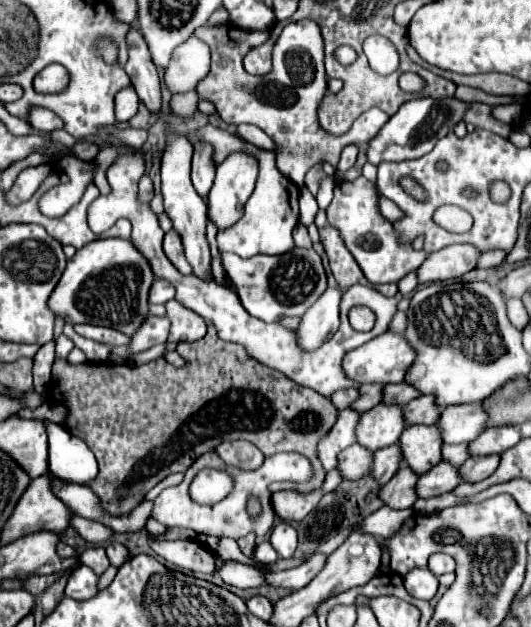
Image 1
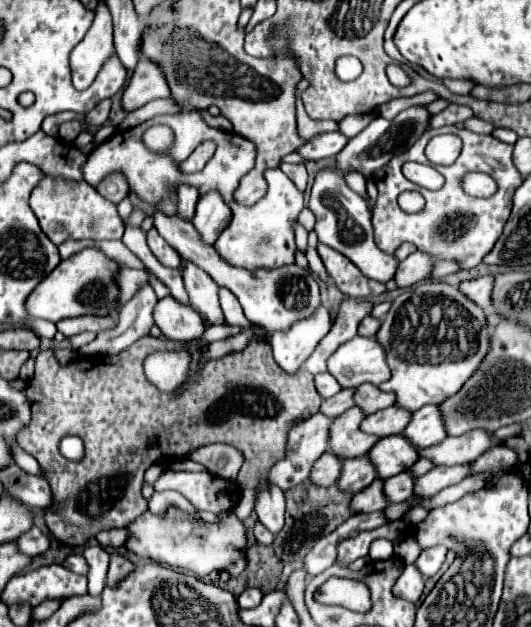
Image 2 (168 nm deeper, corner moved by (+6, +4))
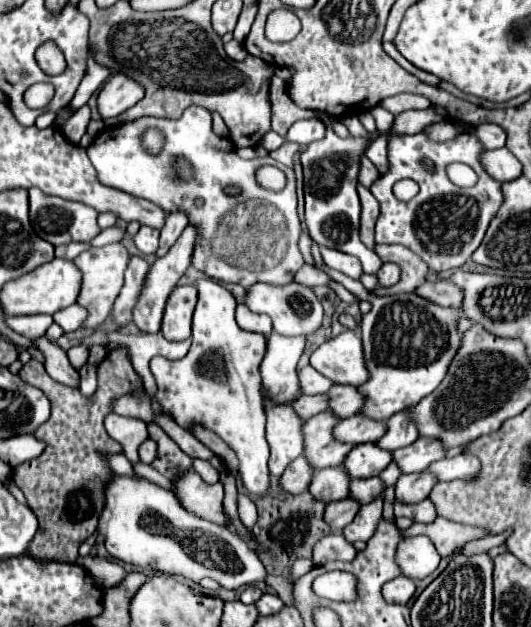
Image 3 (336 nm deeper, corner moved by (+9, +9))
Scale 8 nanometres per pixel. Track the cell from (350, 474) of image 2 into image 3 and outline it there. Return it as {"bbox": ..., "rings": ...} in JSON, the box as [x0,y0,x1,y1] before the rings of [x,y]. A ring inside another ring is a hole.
{"bbox":[308,466,350,502],"rings":[[[342,466],[324,468],[322,472],[314,474],[308,492],[324,502],[342,500],[350,494],[350,476],[346,476],[346,470]]]}

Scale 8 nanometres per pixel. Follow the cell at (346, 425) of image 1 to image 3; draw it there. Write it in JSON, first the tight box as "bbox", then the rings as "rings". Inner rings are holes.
{"bbox":[266,406,304,476],"rings":[[[278,406],[266,410],[266,440],[270,444],[270,474],[282,476],[288,464],[304,454],[302,420],[290,406]]]}

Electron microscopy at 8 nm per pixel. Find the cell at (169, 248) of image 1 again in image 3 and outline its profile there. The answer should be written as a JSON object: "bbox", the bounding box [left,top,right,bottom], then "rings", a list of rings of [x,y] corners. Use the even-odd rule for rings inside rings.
{"bbox":[134,226,160,254],"rings":[[[142,226],[134,236],[134,244],[142,254],[154,254],[158,250],[158,238],[160,238],[160,232],[156,228]]]}

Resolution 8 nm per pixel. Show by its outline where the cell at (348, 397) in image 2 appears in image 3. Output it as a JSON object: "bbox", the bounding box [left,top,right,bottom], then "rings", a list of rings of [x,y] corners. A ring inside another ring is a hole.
{"bbox":[294,394,328,418],"rings":[[[316,394],[316,396],[300,396],[298,402],[294,404],[294,410],[302,418],[316,416],[320,412],[328,410],[328,394]]]}

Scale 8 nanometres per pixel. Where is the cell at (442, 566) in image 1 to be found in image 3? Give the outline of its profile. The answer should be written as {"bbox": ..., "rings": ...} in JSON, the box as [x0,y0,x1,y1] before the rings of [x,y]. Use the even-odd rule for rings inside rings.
{"bbox":[396,536,440,580],"rings":[[[428,536],[404,538],[398,544],[396,564],[402,574],[412,580],[422,580],[432,574],[440,564],[440,554]]]}

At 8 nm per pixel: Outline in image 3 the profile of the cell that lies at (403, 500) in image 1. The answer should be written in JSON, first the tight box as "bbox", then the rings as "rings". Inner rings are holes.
{"bbox":[324,498,360,530],"rings":[[[344,498],[344,500],[336,500],[336,502],[330,502],[326,506],[326,516],[324,520],[332,526],[332,528],[338,528],[342,530],[346,524],[350,524],[356,516],[356,512],[360,510],[360,502],[354,500],[354,498]]]}

